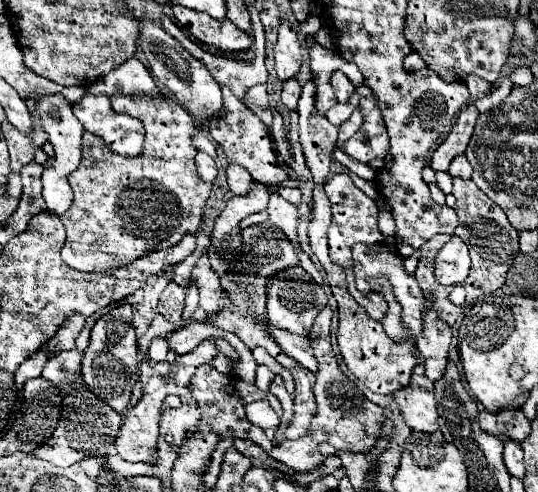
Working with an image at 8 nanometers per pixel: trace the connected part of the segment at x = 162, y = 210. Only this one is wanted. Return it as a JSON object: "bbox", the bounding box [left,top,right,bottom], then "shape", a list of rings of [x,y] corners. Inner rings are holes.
{"bbox":[60,95,212,271],"shape":[[[114,95],[112,109],[116,113],[128,113],[144,123],[146,129],[144,153],[138,155],[136,159],[114,155],[112,151],[108,151],[108,147],[102,143],[100,137],[88,131],[84,133],[82,161],[78,169],[68,175],[68,183],[74,191],[74,201],[70,209],[64,215],[60,215],[68,233],[66,245],[62,247],[62,259],[64,263],[68,263],[78,271],[108,271],[112,267],[126,265],[150,251],[176,245],[184,233],[196,233],[204,215],[206,199],[212,189],[212,183],[200,181],[196,173],[194,157],[198,151],[190,143],[194,121],[190,119],[184,107],[180,107],[176,101],[170,99],[146,99],[146,97],[134,99],[134,97]]]}

